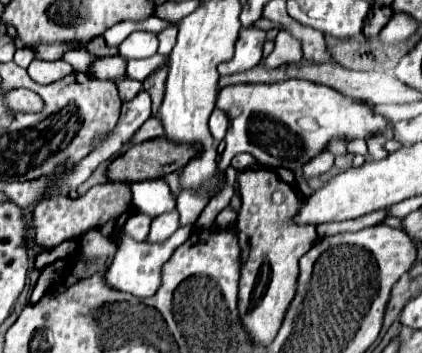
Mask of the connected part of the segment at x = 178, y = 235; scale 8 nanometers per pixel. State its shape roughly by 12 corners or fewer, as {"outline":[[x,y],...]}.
{"outline":[[196,225],[178,227],[166,243],[120,233],[108,269],[114,289],[150,297],[160,267]]}

